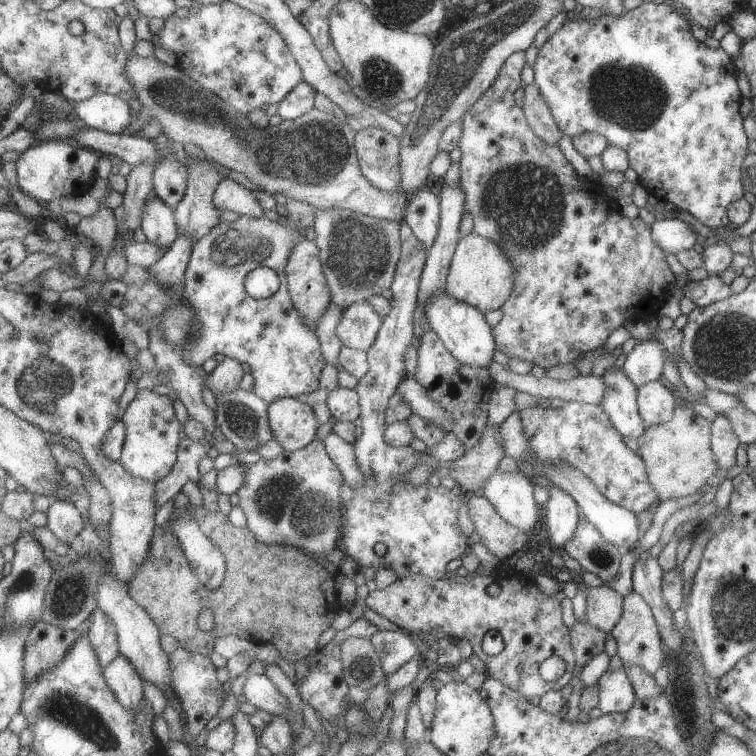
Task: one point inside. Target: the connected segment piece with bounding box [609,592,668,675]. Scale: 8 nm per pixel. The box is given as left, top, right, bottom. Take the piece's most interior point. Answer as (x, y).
(639, 643)

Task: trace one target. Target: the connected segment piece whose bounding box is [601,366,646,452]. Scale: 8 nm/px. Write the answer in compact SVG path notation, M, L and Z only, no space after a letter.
M610 366L601 378L606 384L602 409L614 428L620 432L624 444L637 452L642 434L646 430L644 420L639 414L638 386L622 372L622 368L615 366Z

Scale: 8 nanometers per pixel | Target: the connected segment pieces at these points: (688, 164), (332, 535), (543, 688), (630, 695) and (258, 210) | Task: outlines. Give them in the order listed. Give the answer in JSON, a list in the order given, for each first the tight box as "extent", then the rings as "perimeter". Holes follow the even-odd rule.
[{"extent":[534,2,750,229],"perimeter":[[[643,2],[638,8],[626,13],[614,16],[614,14],[602,15],[594,20],[584,20],[575,17],[564,23],[564,26],[555,32],[542,48],[534,64],[534,84],[540,90],[542,97],[546,100],[550,111],[556,120],[560,131],[574,137],[583,133],[595,133],[604,136],[609,145],[622,148],[629,159],[629,167],[637,174],[640,185],[646,189],[649,195],[657,200],[667,201],[675,206],[675,209],[688,211],[700,222],[713,229],[730,227],[730,220],[727,214],[728,208],[744,197],[742,184],[743,162],[748,154],[750,140],[744,131],[744,120],[740,116],[740,107],[743,96],[740,94],[738,85],[738,69],[734,61],[722,48],[712,49],[694,38],[692,23],[689,17],[680,15],[671,3],[647,4]]]},{"extent":[238,439,347,559],"perimeter":[[[317,439],[302,451],[284,450],[280,458],[262,458],[256,464],[249,465],[248,470],[246,484],[238,495],[241,497],[240,506],[248,519],[248,527],[260,542],[298,548],[316,559],[320,556],[327,558],[333,550],[343,548],[347,505],[342,500],[342,486],[347,481],[340,466],[330,457],[325,442]]]},{"extent":[367,570,575,699],"perimeter":[[[484,570],[460,578],[455,573],[444,579],[434,579],[419,573],[400,578],[389,588],[371,592],[367,605],[406,632],[438,631],[454,641],[468,640],[479,659],[487,666],[488,678],[501,681],[526,699],[542,697],[549,691],[561,691],[573,678],[575,655],[568,628],[562,621],[562,604],[542,594],[528,575],[494,577]],[[495,580],[500,584],[500,594],[490,596],[488,587]],[[494,630],[504,640],[504,650],[490,656],[482,648],[484,636]],[[551,656],[558,656],[567,665],[566,673],[556,682],[546,682],[540,675],[540,663]]]},{"extent":[598,669,637,713],"perimeter":[[[623,669],[608,670],[599,682],[598,708],[604,713],[624,713],[632,709],[637,697]]]},{"extent":[215,178,266,218],"perimeter":[[[226,178],[215,195],[215,204],[222,211],[233,211],[253,218],[266,217],[262,202],[257,198],[255,192],[236,180]]]}]

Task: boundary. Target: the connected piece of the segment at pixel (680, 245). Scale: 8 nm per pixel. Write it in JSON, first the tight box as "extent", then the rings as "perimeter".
{"extent":[651,218,701,254],"perimeter":[[[673,218],[656,221],[651,226],[651,232],[660,249],[673,254],[693,249],[701,241],[691,225]]]}

